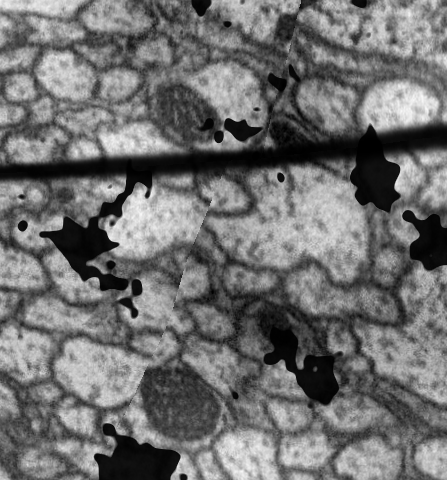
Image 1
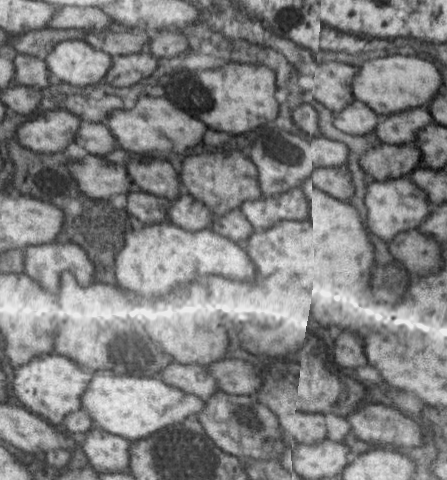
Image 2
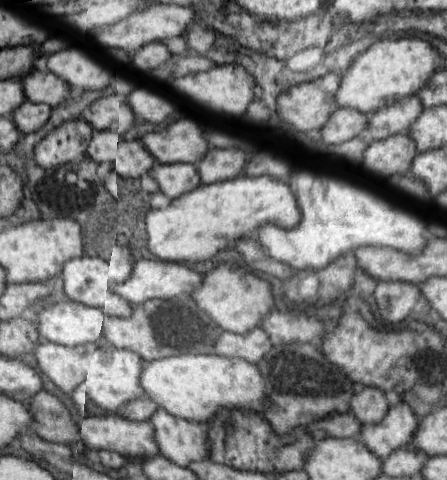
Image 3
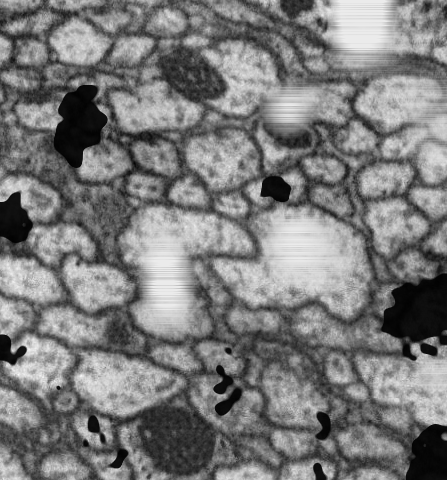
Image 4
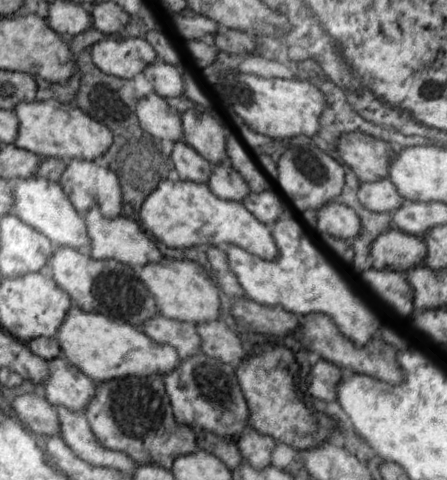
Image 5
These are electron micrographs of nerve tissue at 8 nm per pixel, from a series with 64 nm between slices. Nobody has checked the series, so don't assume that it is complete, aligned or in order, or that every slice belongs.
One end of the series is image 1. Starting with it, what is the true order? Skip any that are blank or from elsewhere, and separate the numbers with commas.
1, 4, 2, 5, 3

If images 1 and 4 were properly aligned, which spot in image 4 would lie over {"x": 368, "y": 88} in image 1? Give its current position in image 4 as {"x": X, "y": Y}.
{"x": 360, "y": 80}

